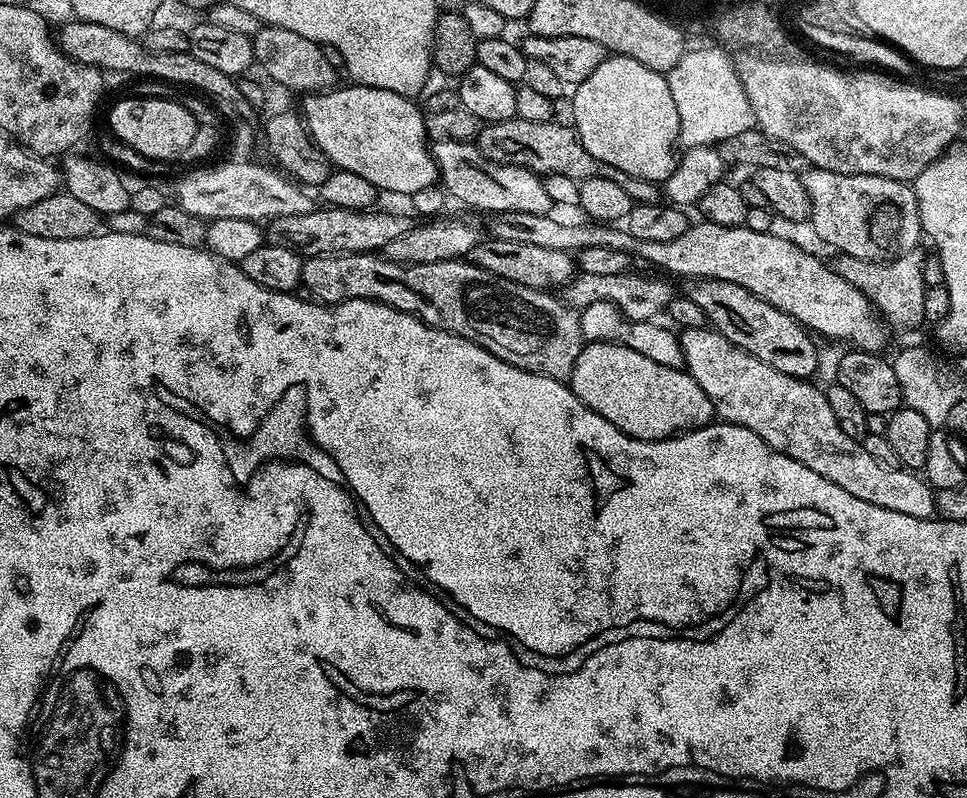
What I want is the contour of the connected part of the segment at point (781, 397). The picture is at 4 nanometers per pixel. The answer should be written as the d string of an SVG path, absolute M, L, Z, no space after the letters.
M707 327L685 328L679 333L679 337L686 370L692 375L694 382L698 382L698 386L706 390L712 400L715 415L721 421L754 430L754 434L758 434L758 438L766 441L774 451L802 462L802 466L810 466L814 474L822 474L822 478L842 486L842 490L854 494L854 498L862 498L862 502L874 502L874 506L898 510L898 514L910 514L910 518L929 518L936 512L936 497L932 485L915 471L903 466L887 468L885 464L874 462L874 458L866 454L861 441L842 434L842 426L838 426L834 419L830 402L826 402L821 389L808 384L812 382L799 376L782 374L774 370L774 366L766 366L766 362L734 346L734 342L727 340L721 332L709 330Z

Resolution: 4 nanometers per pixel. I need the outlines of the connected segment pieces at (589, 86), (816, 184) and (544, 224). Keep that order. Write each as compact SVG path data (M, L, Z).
M615 54L609 55L586 82L575 85L572 96L572 116L577 135L582 146L594 155L618 170L626 170L628 176L637 176L643 180L663 182L670 178L678 159L678 138L680 132L678 109L670 92L668 77L665 73L650 70L634 58Z
M809 167L802 176L806 194L809 198L810 225L816 231L816 236L820 240L825 240L832 248L837 248L837 253L845 256L853 256L854 258L862 258L863 260L892 260L895 256L901 256L907 252L917 251L919 240L922 240L922 229L920 226L920 215L918 214L918 202L916 201L916 189L911 183L903 180L891 180L890 178L882 178L881 176L851 176L850 174L838 174L830 170L822 170L821 168Z
M498 212L487 217L487 235L506 242L547 246L549 250L562 250L569 254L575 254L586 246L608 246L610 250L628 253L637 261L645 260L664 272L673 272L679 278L701 276L734 282L750 290L750 294L770 302L770 306L790 314L817 337L849 340L852 343L849 345L875 353L879 353L884 344L885 325L863 294L847 284L835 267L828 265L827 268L814 253L799 248L794 241L784 236L776 236L775 231L759 232L738 225L701 222L693 223L686 234L671 242L646 242L634 238L620 226L605 226L600 222L563 224L554 217L552 214L539 216L525 212Z

